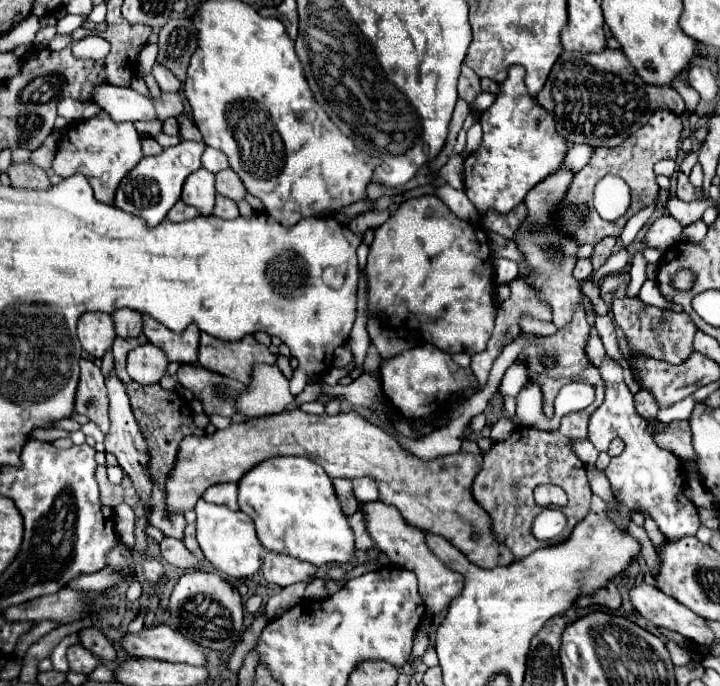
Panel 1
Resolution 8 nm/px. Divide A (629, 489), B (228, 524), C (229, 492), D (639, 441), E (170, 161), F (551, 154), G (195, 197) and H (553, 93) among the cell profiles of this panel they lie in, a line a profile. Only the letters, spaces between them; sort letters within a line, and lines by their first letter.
A D
B
C
E
F
G
H

